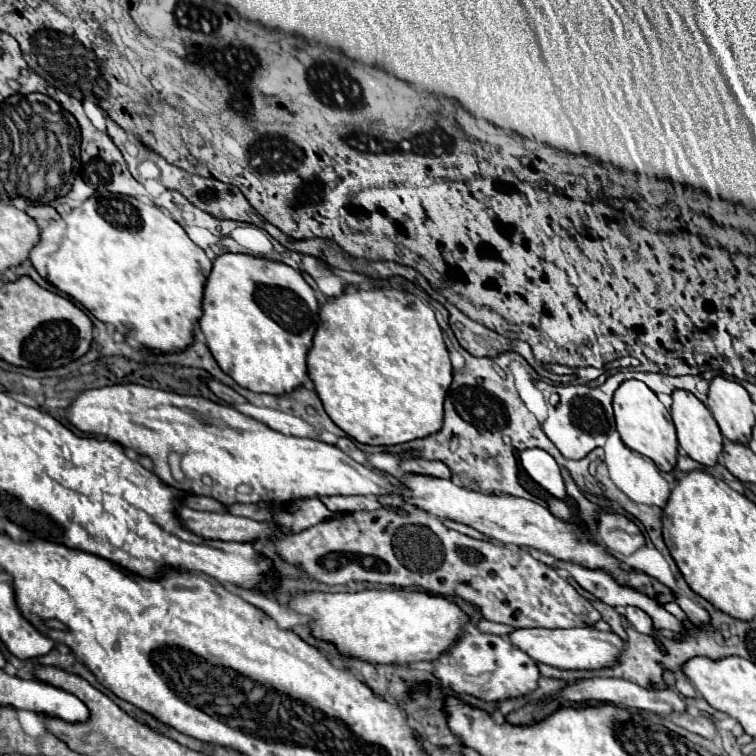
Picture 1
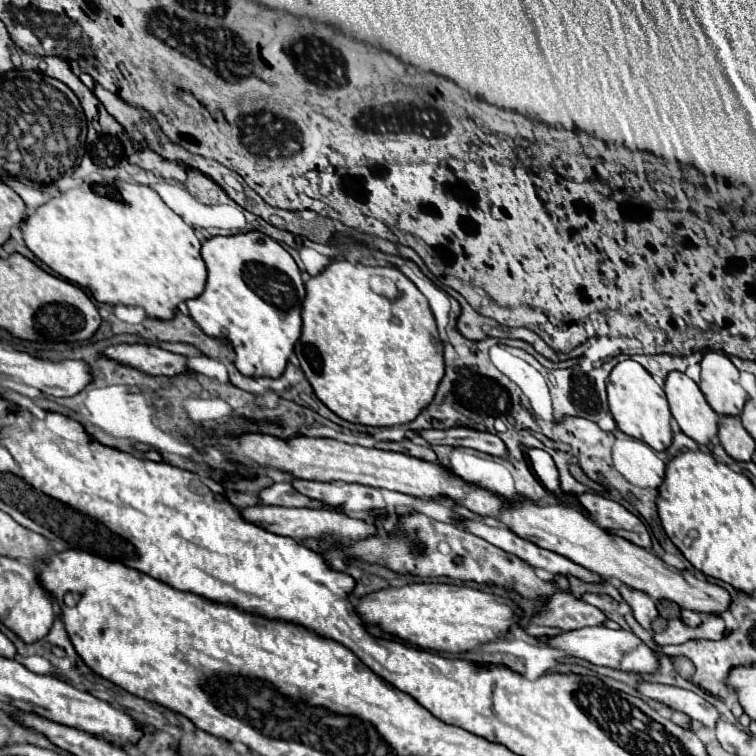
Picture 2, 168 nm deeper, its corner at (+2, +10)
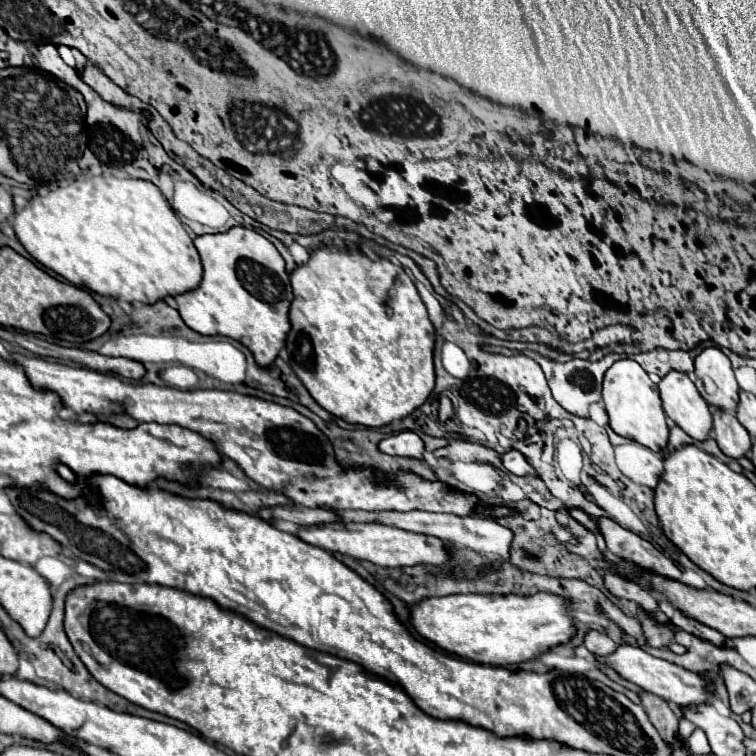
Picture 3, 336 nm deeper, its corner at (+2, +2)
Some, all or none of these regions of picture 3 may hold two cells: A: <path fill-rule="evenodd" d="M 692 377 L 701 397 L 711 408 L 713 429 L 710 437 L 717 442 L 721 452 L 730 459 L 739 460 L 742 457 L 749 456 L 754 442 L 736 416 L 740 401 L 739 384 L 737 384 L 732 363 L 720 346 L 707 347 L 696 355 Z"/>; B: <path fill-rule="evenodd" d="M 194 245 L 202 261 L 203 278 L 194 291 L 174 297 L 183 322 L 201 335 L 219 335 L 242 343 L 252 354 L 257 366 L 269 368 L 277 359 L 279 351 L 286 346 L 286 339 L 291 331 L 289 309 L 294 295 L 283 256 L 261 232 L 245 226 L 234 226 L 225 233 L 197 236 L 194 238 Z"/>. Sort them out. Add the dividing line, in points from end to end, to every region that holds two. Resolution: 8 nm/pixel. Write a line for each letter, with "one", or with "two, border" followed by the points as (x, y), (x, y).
A: two, border (711, 408), (720, 408), (735, 414)
B: one

